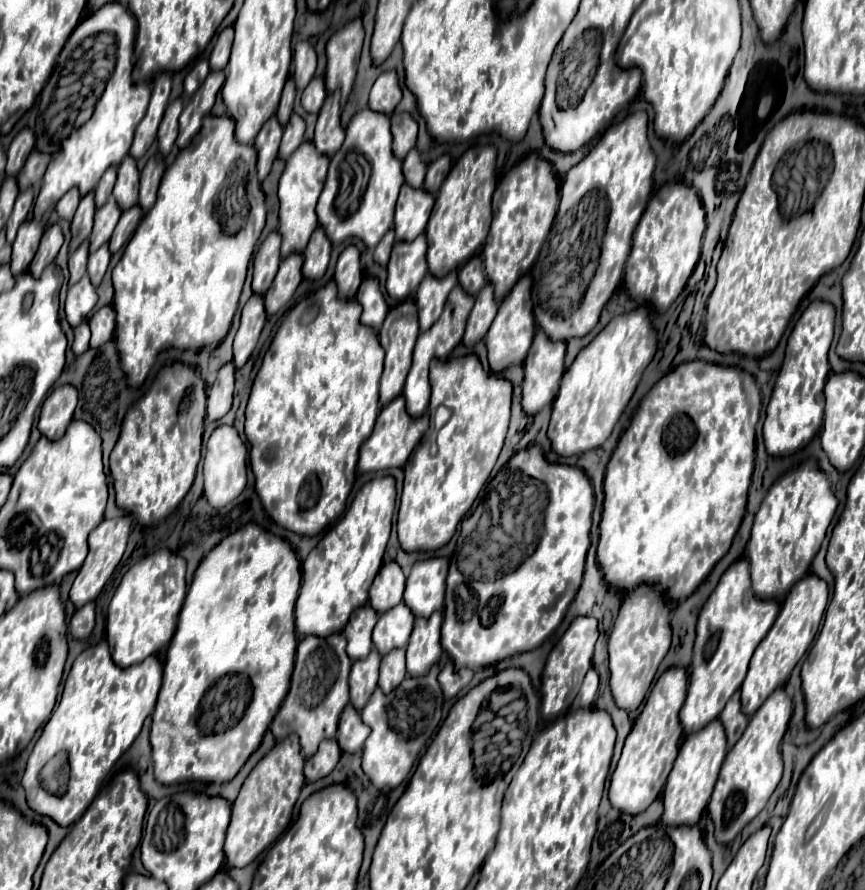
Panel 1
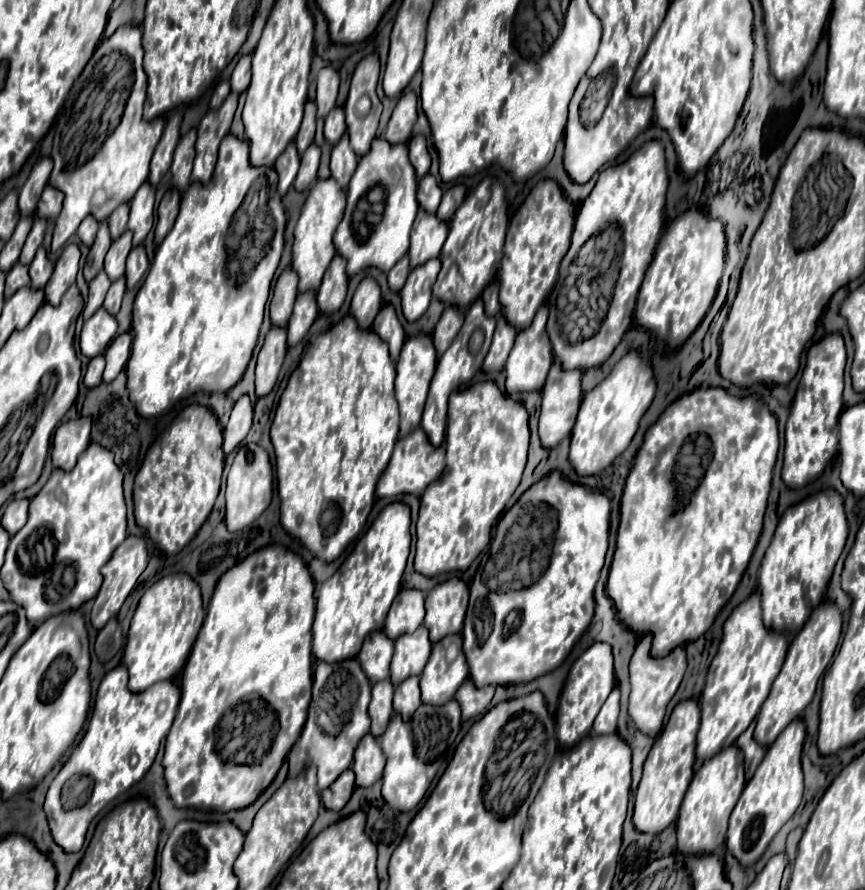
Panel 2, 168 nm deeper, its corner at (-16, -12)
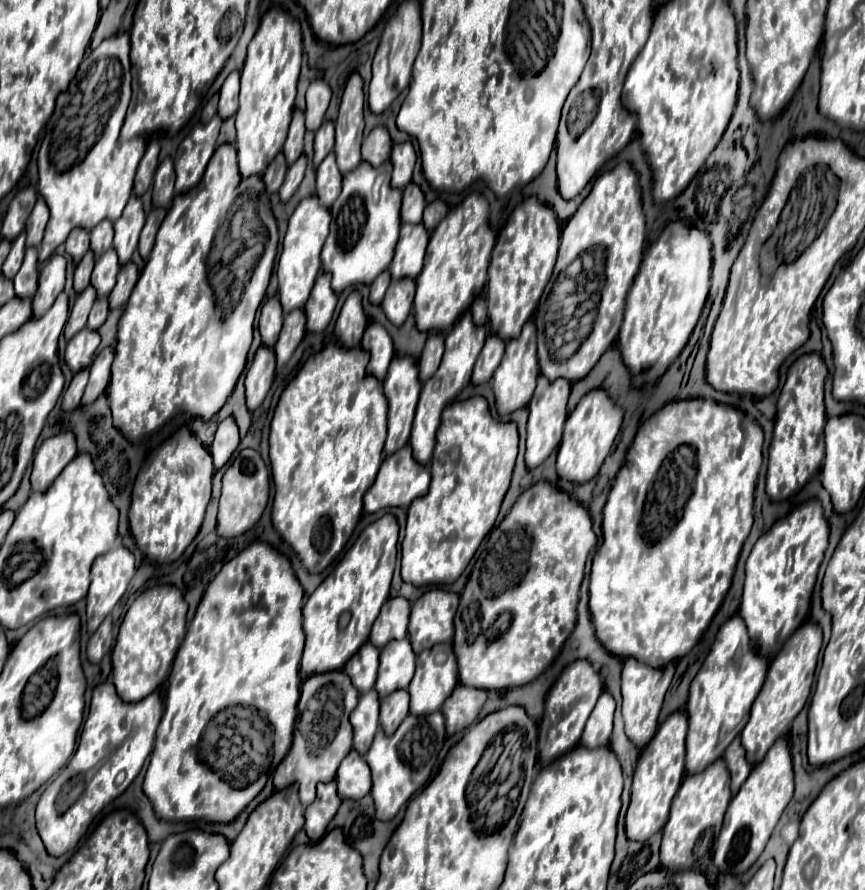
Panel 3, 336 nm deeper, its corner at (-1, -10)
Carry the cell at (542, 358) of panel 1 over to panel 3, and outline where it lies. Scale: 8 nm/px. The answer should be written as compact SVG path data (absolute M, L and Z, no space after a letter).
M547 377L537 379L537 389L527 405L529 409L529 421L527 421L527 453L525 453L525 463L529 469L541 465L553 449L557 449L563 433L563 423L567 419L567 399L571 391L571 381L557 379L549 381Z

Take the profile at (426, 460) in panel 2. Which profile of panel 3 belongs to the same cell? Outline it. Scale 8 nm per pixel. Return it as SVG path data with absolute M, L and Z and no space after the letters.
M405 445L405 449L399 449L397 453L391 453L389 457L383 459L375 483L367 489L363 497L363 507L367 513L375 513L377 509L383 509L383 507L409 507L415 497L421 497L427 493L429 483L431 483L429 467L417 463L411 455L411 447Z

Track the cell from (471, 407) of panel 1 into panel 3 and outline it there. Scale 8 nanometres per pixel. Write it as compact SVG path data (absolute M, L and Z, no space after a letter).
M475 395L463 403L447 405L437 431L437 445L431 457L431 487L425 497L417 497L407 509L407 529L401 543L401 577L417 587L433 583L453 583L467 567L485 535L493 529L501 501L509 489L517 457L517 425L491 417L485 397Z

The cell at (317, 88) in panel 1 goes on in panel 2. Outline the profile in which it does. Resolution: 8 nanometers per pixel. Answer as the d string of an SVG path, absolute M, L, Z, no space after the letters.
M336 107L336 111L332 111L332 115L328 115L326 123L324 123L324 137L330 145L336 145L340 141L340 137L346 131L346 119L344 119L344 111L340 107Z

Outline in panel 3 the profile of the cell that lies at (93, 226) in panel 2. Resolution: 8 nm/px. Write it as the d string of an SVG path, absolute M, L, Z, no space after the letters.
M73 229L65 241L65 249L67 253L73 257L75 263L81 261L81 257L85 255L85 251L89 249L89 231L85 229Z

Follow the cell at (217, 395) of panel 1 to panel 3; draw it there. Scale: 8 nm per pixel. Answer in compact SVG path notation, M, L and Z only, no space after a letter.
M229 415L227 419L223 419L219 423L215 439L209 447L215 469L221 469L229 461L229 457L233 455L237 445L239 445L239 429L237 429L237 423L235 423L233 415Z

